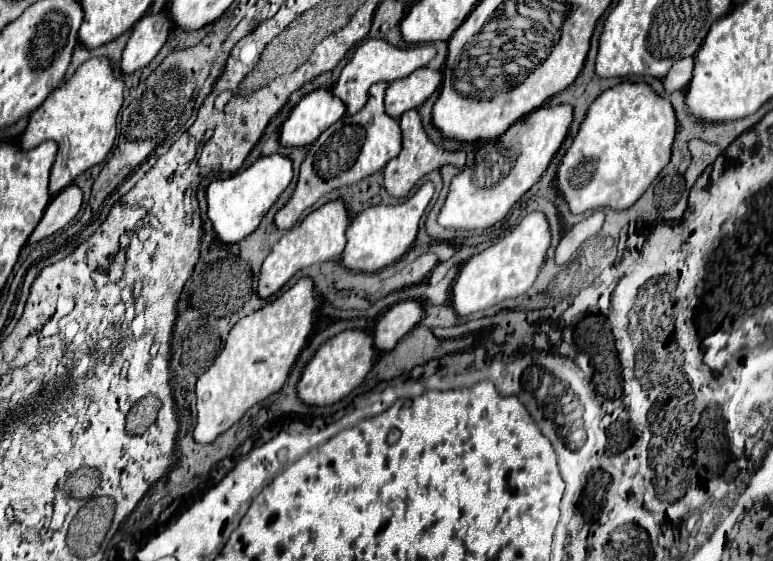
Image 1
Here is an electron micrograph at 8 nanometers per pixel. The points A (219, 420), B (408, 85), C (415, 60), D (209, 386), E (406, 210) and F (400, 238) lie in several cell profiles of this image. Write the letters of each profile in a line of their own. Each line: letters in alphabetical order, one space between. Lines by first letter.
A D
B
C
E F

